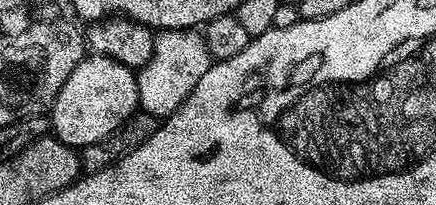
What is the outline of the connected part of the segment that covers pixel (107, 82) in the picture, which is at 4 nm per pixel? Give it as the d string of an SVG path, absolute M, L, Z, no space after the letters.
M87 55L82 62L68 75L64 87L56 95L53 105L48 110L48 120L53 136L71 147L85 147L92 143L100 143L108 135L129 121L135 113L139 112L138 78L135 70L128 68L124 63L116 63L116 59L108 59L97 55Z

